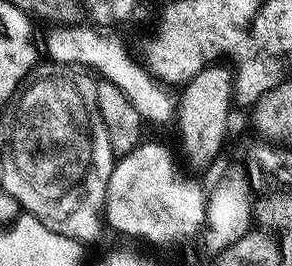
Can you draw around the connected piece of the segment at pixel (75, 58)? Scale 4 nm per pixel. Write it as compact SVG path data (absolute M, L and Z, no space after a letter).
M64 25L52 31L48 39L48 51L55 64L92 67L100 71L99 76L123 91L145 122L162 123L171 115L173 118L176 103L169 95L171 92L139 60L134 61L123 41L112 33L114 31L98 30L88 25Z

